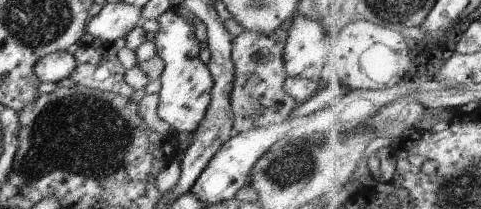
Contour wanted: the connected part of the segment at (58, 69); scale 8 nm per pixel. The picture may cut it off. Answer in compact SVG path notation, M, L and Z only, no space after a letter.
M61 50L39 58L33 66L33 73L40 82L57 83L69 77L75 64L75 58L66 50Z

